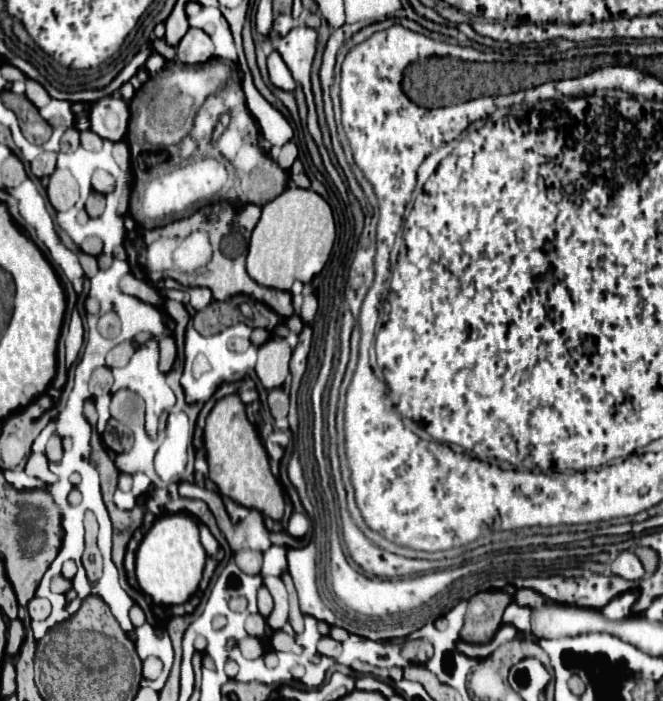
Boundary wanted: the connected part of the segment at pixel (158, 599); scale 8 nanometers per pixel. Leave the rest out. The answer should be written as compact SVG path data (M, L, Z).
M184 513L164 515L154 521L136 551L136 581L156 605L182 605L198 589L204 563L206 551L200 543L198 525Z

